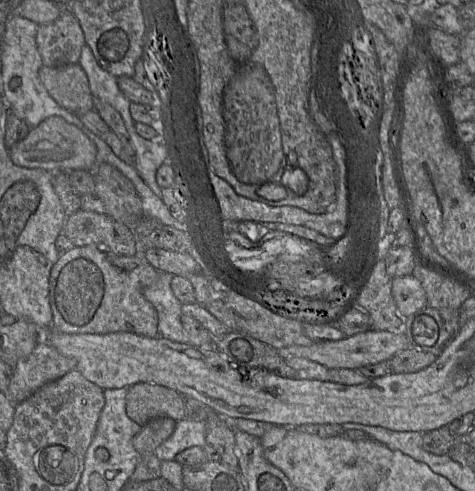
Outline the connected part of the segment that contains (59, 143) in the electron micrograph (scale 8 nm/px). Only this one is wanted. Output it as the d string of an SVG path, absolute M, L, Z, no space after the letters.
M51 116L28 135L8 149L12 162L25 168L39 168L50 172L69 173L75 170L90 171L96 163L97 149L90 138L77 126L59 116Z

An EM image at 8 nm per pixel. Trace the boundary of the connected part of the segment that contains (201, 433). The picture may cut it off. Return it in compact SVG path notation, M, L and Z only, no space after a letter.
M186 418L176 422L174 432L156 448L155 455L162 462L175 460L176 455L185 449L204 448L206 444L206 422Z

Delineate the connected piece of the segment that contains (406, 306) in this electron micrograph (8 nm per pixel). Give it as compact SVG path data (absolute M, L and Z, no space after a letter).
M412 274L392 279L392 296L402 318L407 318L427 306L426 293Z

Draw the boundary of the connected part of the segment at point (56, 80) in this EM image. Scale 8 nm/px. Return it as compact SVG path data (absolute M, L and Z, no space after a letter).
M79 63L56 67L43 65L39 78L50 96L69 112L81 116L95 110L87 75Z

